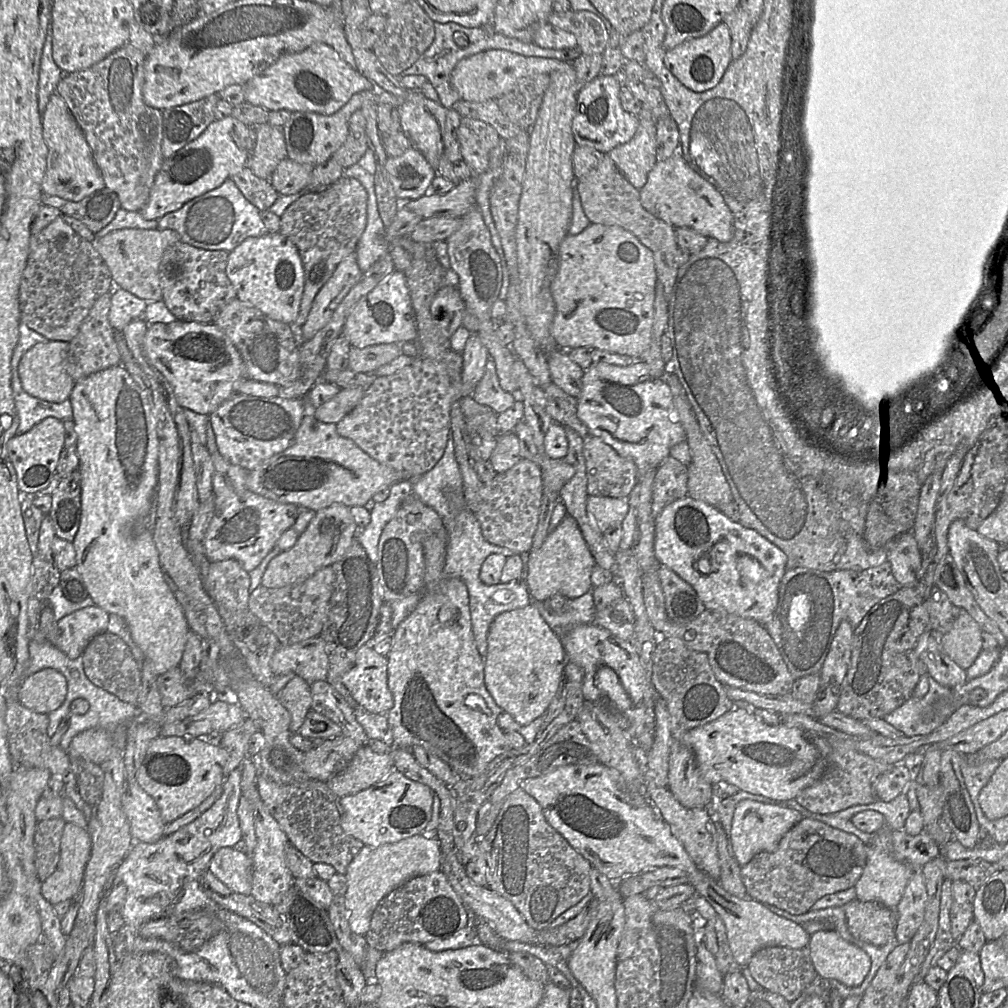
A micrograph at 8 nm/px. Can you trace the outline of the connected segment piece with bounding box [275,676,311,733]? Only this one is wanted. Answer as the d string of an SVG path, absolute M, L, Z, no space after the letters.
M294 677L275 696L290 714L290 730L297 733L311 707L311 685Z

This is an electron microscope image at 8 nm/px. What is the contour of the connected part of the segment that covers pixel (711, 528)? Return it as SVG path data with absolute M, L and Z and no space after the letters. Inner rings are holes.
M688 496L675 500L665 506L662 512L655 518L654 552L660 566L668 567L693 587L706 609L723 609L730 614L755 620L760 625L766 624L772 618L778 604L779 585L786 572L787 556L755 530L745 528L741 523L731 521L718 508Z

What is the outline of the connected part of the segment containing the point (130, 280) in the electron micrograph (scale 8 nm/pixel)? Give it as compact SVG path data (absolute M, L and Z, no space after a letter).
M124 228L95 237L92 244L109 268L114 287L122 288L149 302L162 300L159 263L164 251L178 241L180 236L172 229Z

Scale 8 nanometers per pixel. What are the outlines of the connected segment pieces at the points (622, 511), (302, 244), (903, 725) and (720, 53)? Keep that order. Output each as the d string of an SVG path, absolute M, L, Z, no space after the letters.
M588 496L586 513L592 528L600 533L621 526L629 511L628 498Z
M342 176L321 192L306 192L280 216L280 232L297 247L305 272L305 285L298 318L294 327L301 327L320 289L333 275L338 264L356 253L367 221L367 193L360 182Z
M930 675L928 682L930 689L922 700L912 696L887 718L907 736L926 735L933 732L955 709L953 705L947 708L936 705L936 700L941 699L945 694L953 696L952 689L941 685Z
M722 22L706 35L689 39L666 51L664 56L666 68L685 87L698 93L714 88L720 82L732 61L730 31L727 25Z

